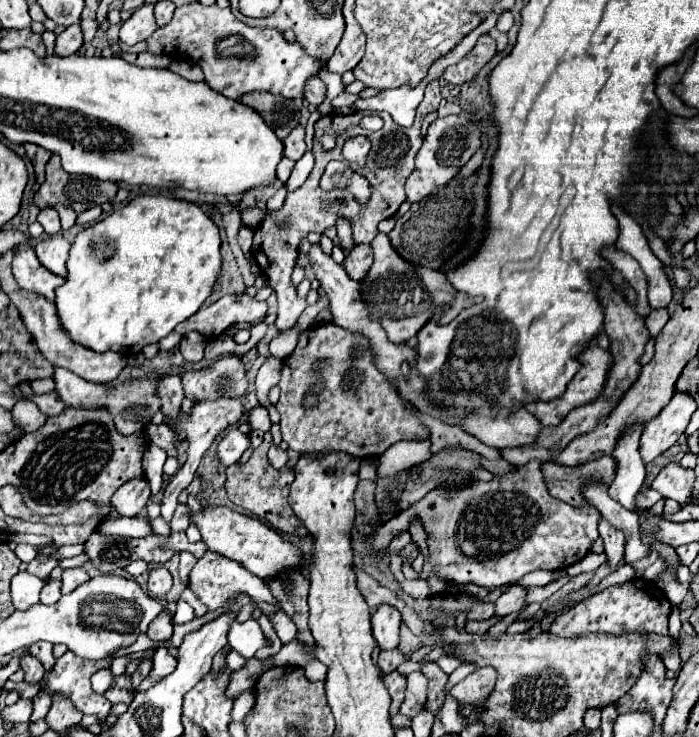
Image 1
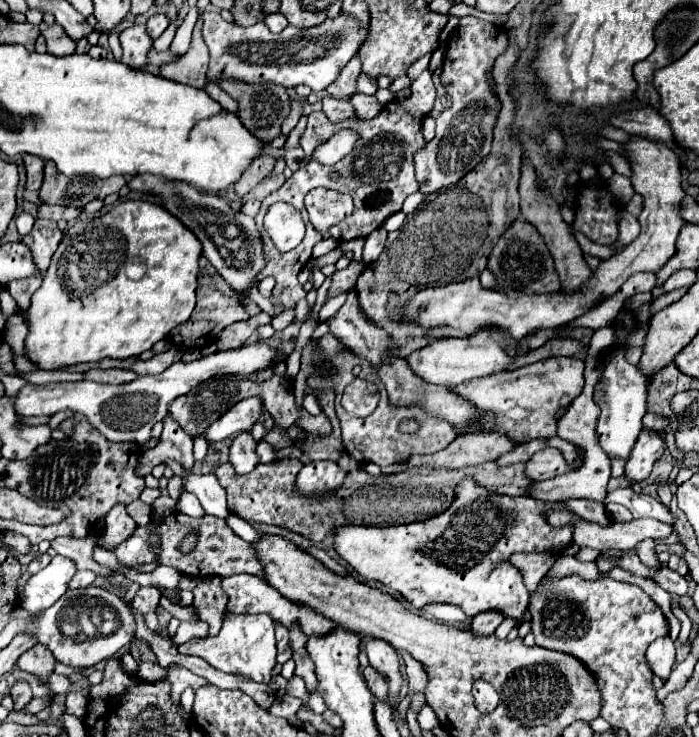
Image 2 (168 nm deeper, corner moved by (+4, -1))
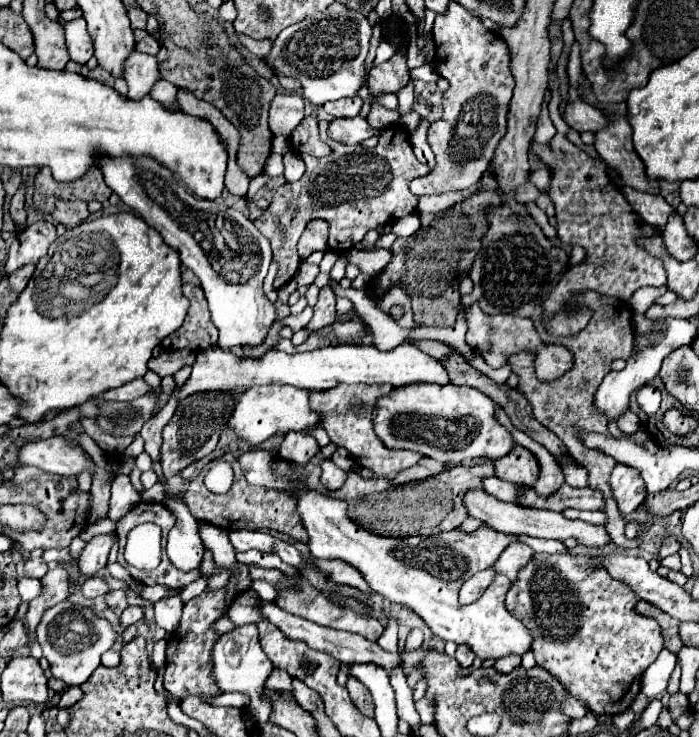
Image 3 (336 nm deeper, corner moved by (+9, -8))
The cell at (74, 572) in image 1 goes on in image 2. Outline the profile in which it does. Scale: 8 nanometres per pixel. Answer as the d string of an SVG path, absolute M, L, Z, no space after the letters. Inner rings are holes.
M77 571L73 575L73 579L69 581L69 589L77 589L77 587L89 587L95 579L93 571Z

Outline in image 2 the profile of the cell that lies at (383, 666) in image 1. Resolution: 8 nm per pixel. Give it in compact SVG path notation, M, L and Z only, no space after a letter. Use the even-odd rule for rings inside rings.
M371 665L363 669L363 677L365 677L371 693L373 693L379 701L383 701L383 699L387 697L387 691L389 691L389 687L385 685L385 677L381 677L381 673L377 673L377 669L371 669Z

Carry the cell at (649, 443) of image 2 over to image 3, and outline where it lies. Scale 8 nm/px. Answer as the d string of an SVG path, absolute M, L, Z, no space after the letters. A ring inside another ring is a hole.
M616 464L610 476L610 488L620 514L634 512L646 498L646 488L644 482L640 480L640 474L624 464Z

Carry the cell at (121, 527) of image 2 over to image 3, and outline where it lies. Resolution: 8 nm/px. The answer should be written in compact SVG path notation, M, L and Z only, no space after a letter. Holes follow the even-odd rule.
M104 534L104 536L96 536L94 540L90 540L86 544L86 548L80 554L78 560L78 568L82 572L82 576L94 576L98 570L102 570L108 562L108 552L112 546L112 536Z

